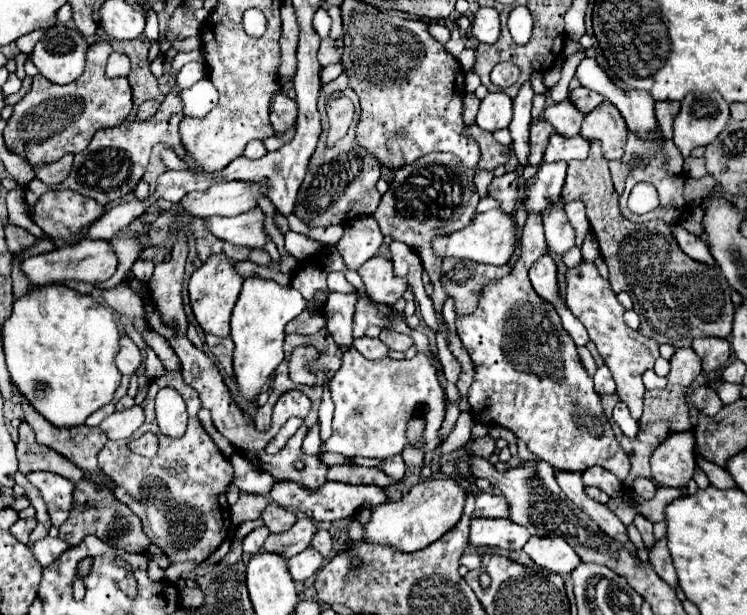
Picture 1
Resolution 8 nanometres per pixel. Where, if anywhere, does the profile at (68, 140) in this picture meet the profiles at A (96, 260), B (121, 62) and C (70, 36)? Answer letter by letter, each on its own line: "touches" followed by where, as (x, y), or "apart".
A: apart
B: touches (105, 69)
C: touches (70, 82)

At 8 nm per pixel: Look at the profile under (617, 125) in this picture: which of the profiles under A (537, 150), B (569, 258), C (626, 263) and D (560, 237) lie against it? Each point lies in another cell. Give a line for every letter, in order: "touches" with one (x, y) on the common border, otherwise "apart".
A: apart
B: apart
C: touches (601, 148)
D: apart

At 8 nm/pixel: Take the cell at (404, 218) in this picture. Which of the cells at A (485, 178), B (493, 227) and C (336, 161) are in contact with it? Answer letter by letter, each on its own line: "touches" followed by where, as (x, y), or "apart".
A: touches (475, 185)
B: touches (447, 235)
C: touches (378, 205)

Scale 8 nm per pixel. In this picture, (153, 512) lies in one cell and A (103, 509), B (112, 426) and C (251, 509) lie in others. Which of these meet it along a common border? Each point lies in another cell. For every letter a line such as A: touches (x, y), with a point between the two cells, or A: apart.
A: touches (146, 534)
B: touches (144, 420)
C: touches (231, 517)

